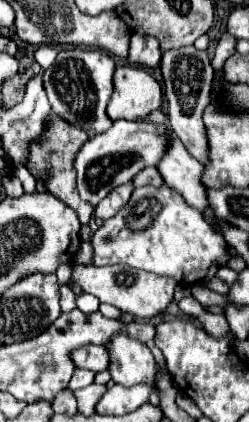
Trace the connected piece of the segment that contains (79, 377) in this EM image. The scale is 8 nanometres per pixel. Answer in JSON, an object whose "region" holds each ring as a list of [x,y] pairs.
{"region":[[[76,370],[72,380],[70,380],[70,390],[80,390],[88,384],[94,382],[94,372],[88,372],[88,370]]]}

